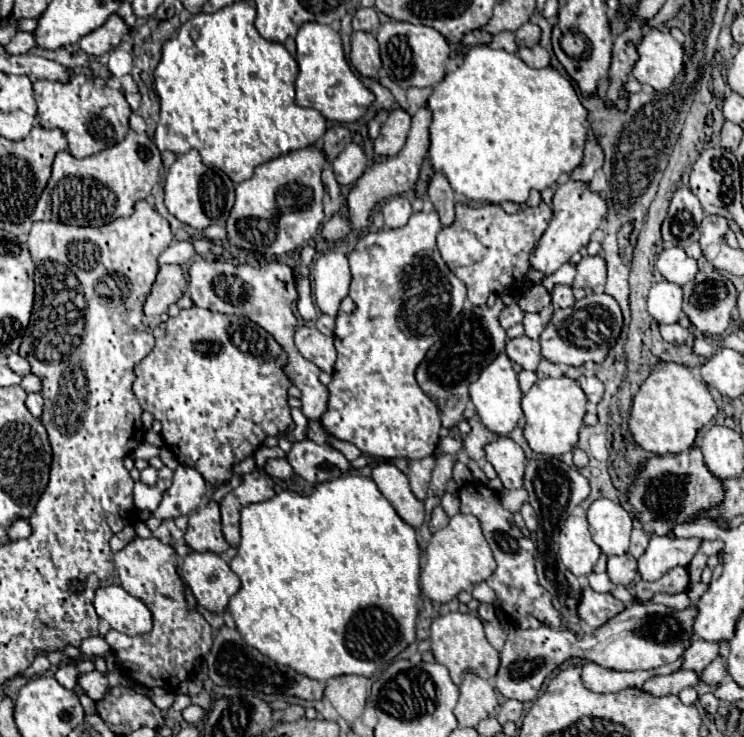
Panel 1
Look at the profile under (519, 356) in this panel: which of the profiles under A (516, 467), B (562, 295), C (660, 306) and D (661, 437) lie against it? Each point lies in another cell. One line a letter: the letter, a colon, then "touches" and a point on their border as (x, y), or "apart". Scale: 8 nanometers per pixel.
A: apart
B: apart
C: apart
D: apart

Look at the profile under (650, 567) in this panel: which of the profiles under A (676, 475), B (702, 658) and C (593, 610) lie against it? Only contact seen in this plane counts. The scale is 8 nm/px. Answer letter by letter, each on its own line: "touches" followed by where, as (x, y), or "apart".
A: touches (662, 535)
B: apart
C: apart

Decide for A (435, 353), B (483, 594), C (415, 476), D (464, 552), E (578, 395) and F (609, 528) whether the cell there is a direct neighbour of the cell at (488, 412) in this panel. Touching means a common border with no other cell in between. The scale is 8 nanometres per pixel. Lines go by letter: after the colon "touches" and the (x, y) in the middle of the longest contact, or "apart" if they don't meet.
A: touches (478, 376)
B: apart
C: apart
D: apart
E: touches (521, 406)
F: apart

